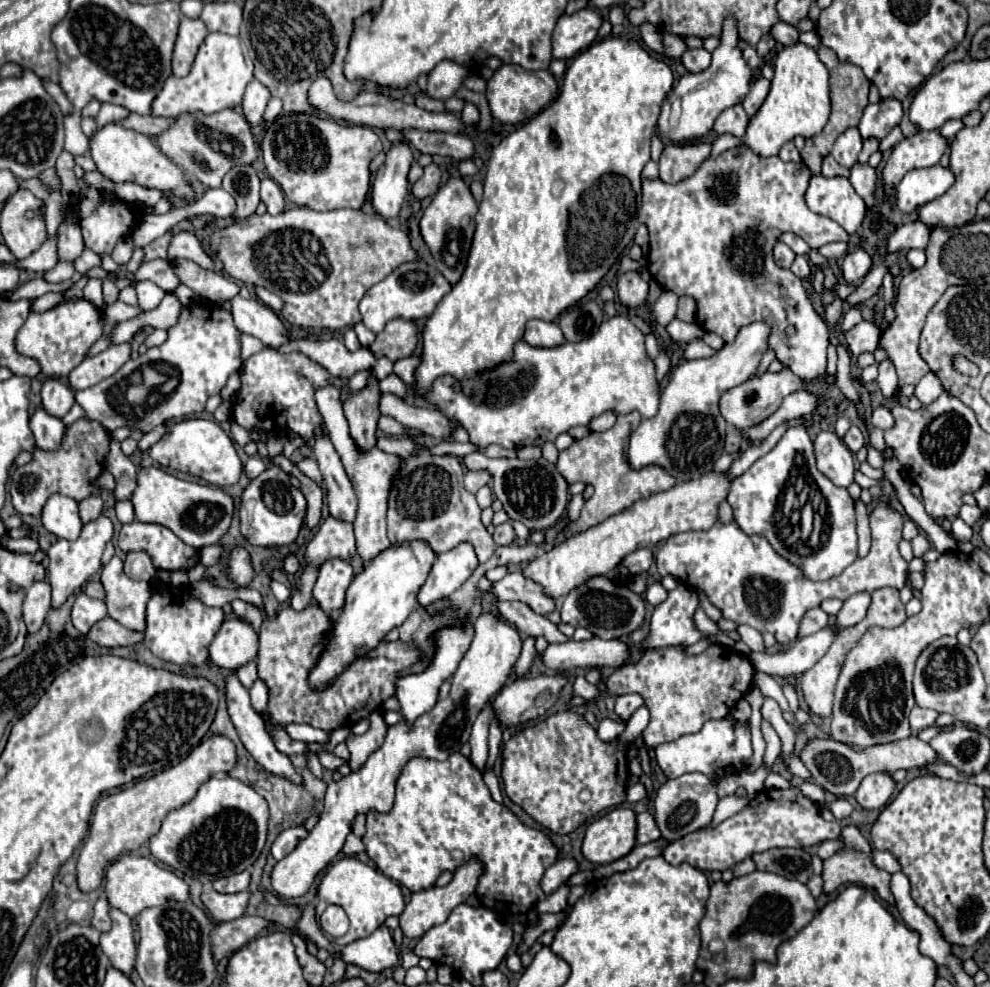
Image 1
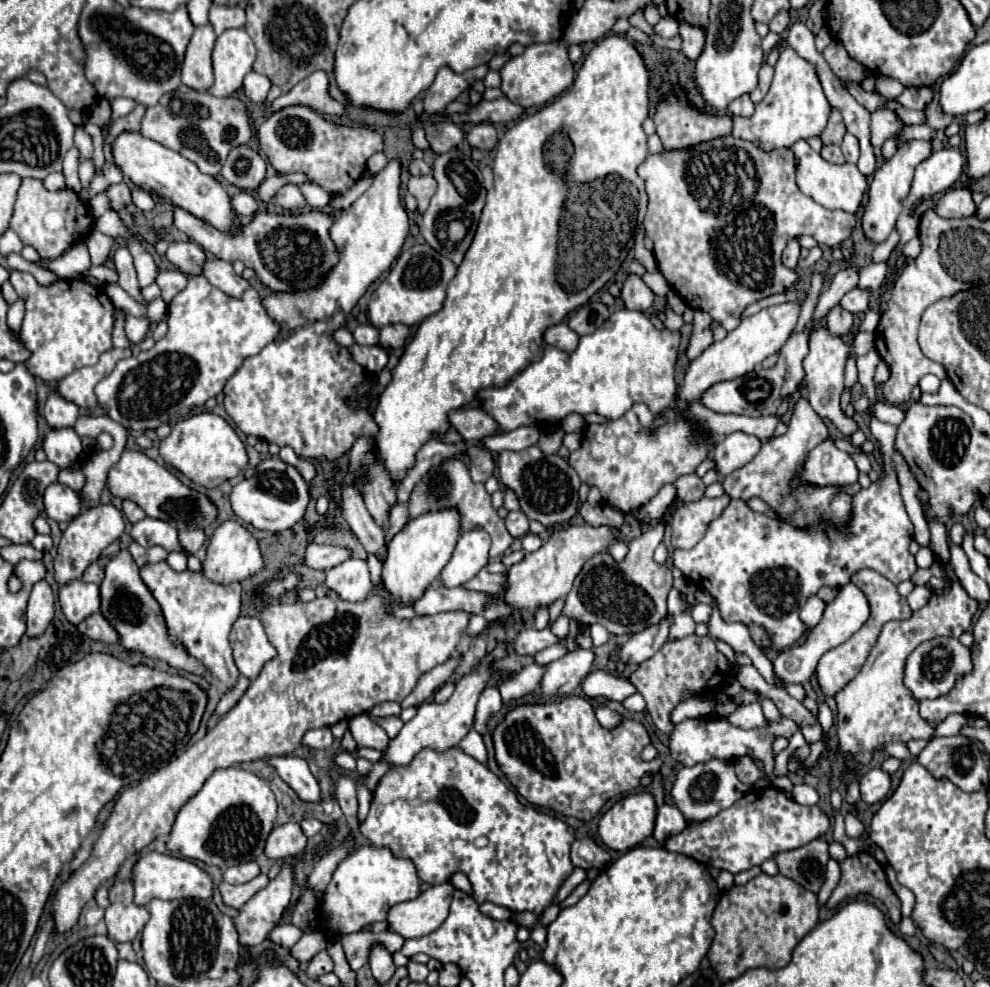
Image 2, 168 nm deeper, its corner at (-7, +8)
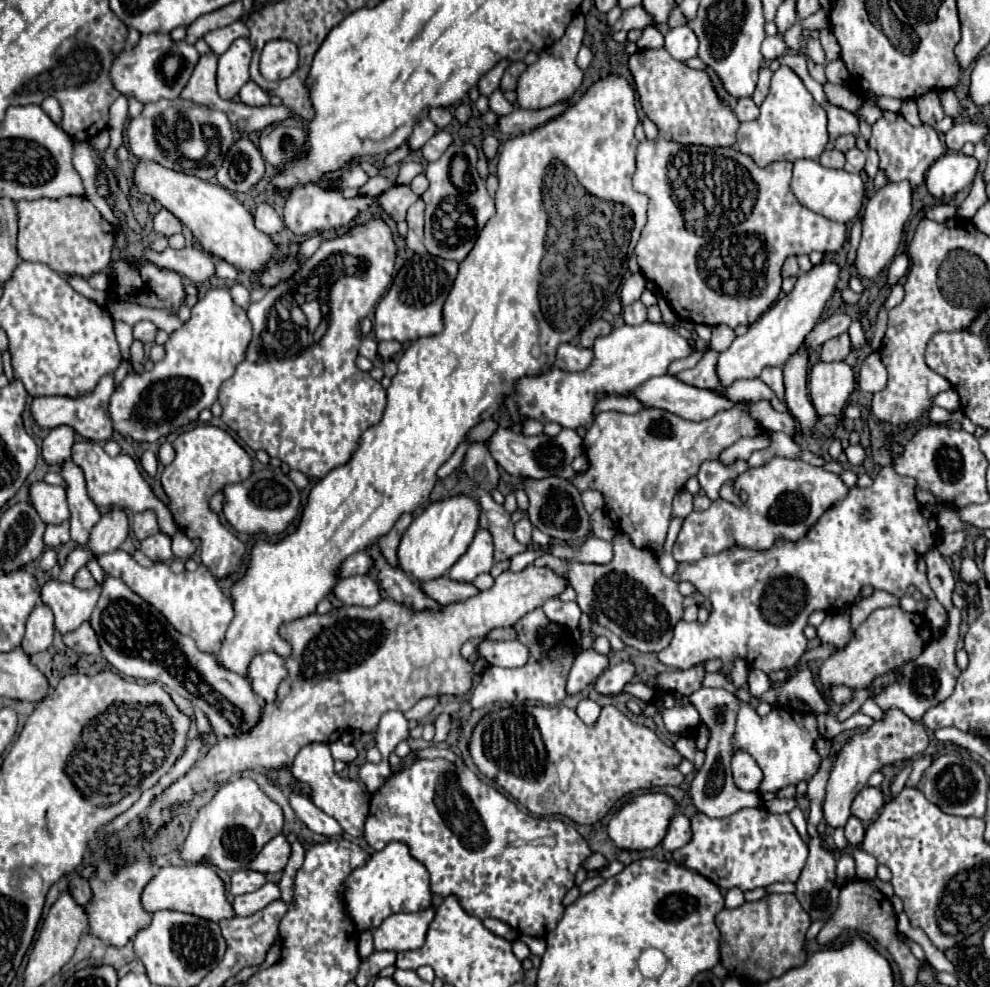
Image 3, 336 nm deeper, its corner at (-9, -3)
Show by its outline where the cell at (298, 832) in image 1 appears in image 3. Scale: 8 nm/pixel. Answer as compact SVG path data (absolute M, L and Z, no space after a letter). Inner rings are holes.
M278 834L250 862L250 868L258 870L258 872L264 872L264 874L266 872L280 872L280 870L284 870L288 858L290 858L290 852L292 852L290 842L286 840L284 834Z

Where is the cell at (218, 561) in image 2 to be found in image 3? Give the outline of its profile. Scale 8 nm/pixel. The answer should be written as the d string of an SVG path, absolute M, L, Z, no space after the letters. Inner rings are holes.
M204 424L188 432L182 432L174 440L176 458L162 472L162 486L170 498L170 510L188 538L202 542L202 564L212 572L216 580L222 580L238 572L246 554L246 544L240 542L228 528L220 524L218 514L208 506L212 494L228 484L244 482L252 472L252 460L246 450L222 428Z

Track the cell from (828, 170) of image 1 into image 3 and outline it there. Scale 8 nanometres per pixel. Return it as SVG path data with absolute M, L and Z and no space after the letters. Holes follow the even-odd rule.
M824 150L818 162L824 168L844 168L844 154L838 150Z

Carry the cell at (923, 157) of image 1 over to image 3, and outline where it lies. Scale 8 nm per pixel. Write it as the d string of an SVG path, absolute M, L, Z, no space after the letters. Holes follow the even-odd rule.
M902 180L900 184L890 182L884 188L874 192L862 216L862 240L858 246L858 260L856 260L858 276L876 278L894 260L894 254L900 244L904 224L910 218L910 212L912 212L912 186L908 184L908 180Z

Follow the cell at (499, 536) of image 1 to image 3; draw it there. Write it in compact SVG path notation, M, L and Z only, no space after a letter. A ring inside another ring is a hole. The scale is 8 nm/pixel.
M524 516L520 522L516 522L516 526L514 526L514 536L516 536L516 540L520 542L520 544L530 544L530 536L532 536L532 524L530 524L530 520Z

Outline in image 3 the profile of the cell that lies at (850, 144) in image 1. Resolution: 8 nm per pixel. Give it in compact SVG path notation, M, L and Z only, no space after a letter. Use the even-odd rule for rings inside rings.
M852 148L852 150L846 152L846 166L844 166L844 170L858 174L858 172L864 170L864 160L866 160L864 154L858 148Z

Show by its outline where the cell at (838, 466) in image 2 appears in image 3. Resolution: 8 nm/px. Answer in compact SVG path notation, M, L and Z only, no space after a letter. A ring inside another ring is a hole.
M772 458L768 464L748 468L744 474L740 474L740 486L748 494L742 508L734 504L720 504L718 498L708 510L692 512L684 518L674 544L676 562L698 562L708 554L724 552L732 542L766 550L778 538L800 540L832 504L844 500L844 496L850 492L838 474L808 464L800 458Z

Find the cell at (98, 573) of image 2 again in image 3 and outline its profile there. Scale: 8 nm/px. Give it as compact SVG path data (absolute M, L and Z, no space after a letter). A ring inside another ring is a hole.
M82 568L82 570L76 574L76 578L74 578L74 586L76 586L76 588L90 590L90 588L98 586L98 582L92 578L92 574L90 574L90 570L88 570L88 568Z

